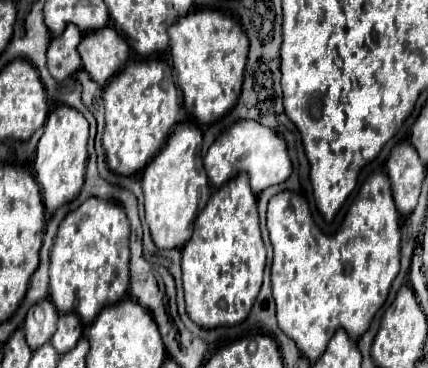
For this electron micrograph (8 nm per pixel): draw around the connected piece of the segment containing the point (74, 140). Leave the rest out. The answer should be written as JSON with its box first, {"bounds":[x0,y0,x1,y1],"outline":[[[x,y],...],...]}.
{"bounds":[33,104,89,212],"outline":[[[57,104],[51,108],[43,124],[43,136],[37,144],[37,154],[33,164],[47,212],[55,212],[59,206],[71,202],[79,194],[87,164],[87,136],[89,136],[89,124],[81,112],[77,112],[67,104]]]}

